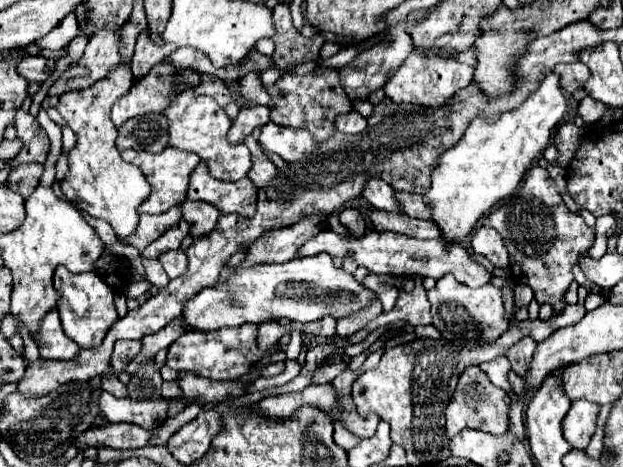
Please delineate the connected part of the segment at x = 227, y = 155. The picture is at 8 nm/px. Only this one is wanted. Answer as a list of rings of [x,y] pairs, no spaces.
[[[185,90],[171,102],[165,114],[169,118],[169,142],[173,148],[199,154],[201,160],[207,162],[213,178],[239,180],[247,176],[251,170],[251,152],[243,142],[239,142],[239,146],[231,146],[231,142],[227,142],[231,120],[211,96],[199,96],[193,90]]]

